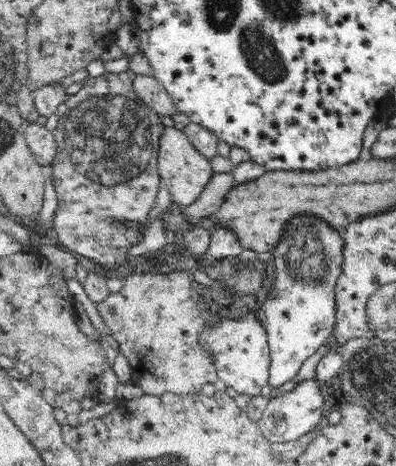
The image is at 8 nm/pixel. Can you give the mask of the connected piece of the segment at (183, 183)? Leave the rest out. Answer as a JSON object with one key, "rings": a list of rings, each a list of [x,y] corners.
{"rings":[[[173,126],[165,127],[160,139],[158,174],[166,187],[166,199],[182,209],[198,200],[215,173],[211,170],[211,162],[189,141],[184,130]]]}

